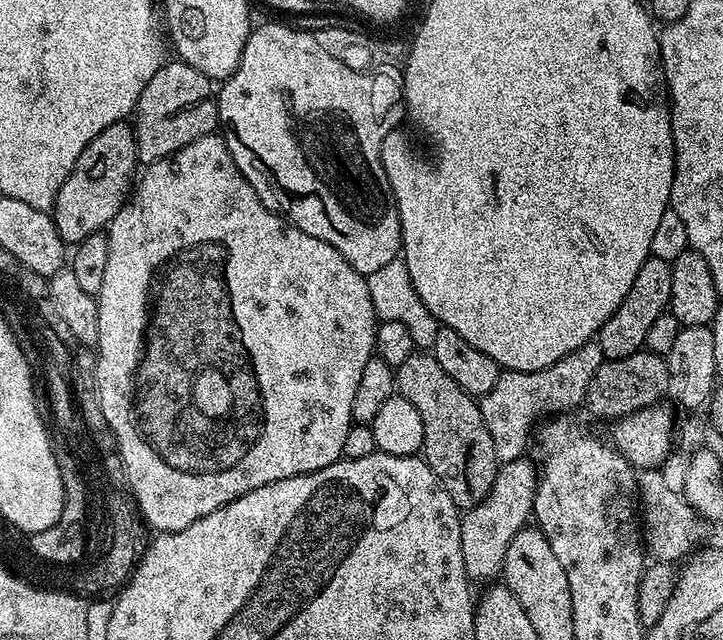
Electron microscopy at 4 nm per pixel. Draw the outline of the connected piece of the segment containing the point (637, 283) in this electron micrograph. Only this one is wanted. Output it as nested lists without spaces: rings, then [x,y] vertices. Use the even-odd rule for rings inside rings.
[[[651,255],[646,262],[642,262],[642,270],[638,270],[638,278],[634,278],[634,286],[630,286],[630,290],[626,294],[624,301],[618,306],[618,310],[614,310],[614,314],[610,314],[608,321],[600,327],[598,345],[605,360],[624,359],[628,355],[633,355],[644,348],[646,334],[650,334],[650,326],[654,326],[654,318],[661,316],[667,309],[668,299],[670,298],[671,273],[671,263],[657,256]]]

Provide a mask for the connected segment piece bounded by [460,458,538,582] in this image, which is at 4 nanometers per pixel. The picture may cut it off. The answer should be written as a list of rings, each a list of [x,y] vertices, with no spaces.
[[[528,458],[501,463],[500,469],[496,471],[494,486],[490,488],[490,494],[486,494],[486,498],[482,502],[463,513],[460,522],[462,526],[462,558],[468,571],[469,581],[488,580],[484,582],[492,582],[503,573],[506,550],[510,546],[514,534],[518,534],[520,529],[529,523],[532,516],[532,503],[536,497],[537,479],[537,465],[532,465]]]

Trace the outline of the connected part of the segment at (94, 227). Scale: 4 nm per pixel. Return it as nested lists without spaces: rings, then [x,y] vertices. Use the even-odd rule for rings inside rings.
[[[131,123],[106,126],[106,130],[102,130],[102,134],[98,134],[98,138],[82,150],[78,162],[74,162],[74,170],[70,170],[66,182],[62,182],[50,209],[52,221],[65,245],[81,244],[90,234],[107,229],[133,191],[136,168],[138,172],[136,133]]]

